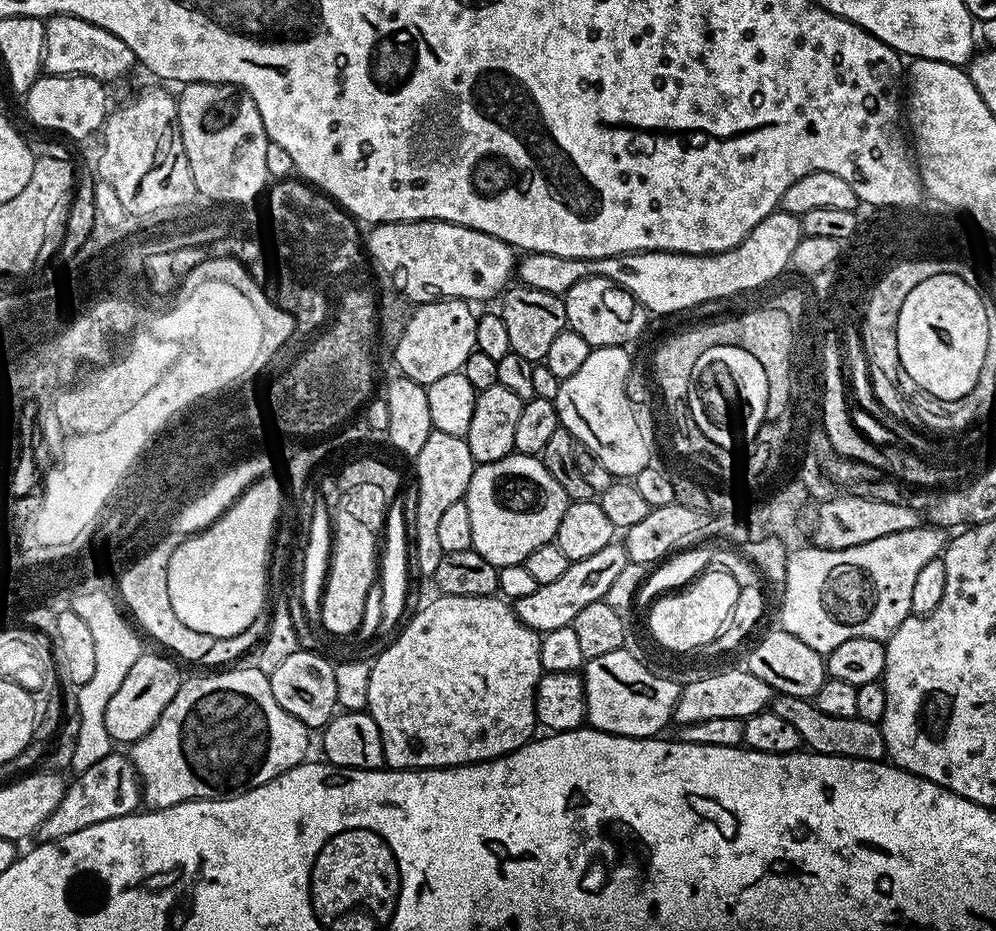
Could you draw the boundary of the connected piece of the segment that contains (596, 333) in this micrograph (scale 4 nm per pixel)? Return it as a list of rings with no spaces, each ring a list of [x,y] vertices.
[[[588,276],[563,293],[568,328],[577,332],[592,348],[628,346],[644,332],[650,313],[622,286],[604,276]]]

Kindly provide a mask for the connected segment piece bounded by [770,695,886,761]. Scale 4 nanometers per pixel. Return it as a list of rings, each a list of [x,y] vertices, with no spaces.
[[[777,695],[770,705],[770,711],[779,714],[785,722],[790,722],[798,730],[805,749],[817,756],[845,756],[855,760],[883,761],[886,756],[886,742],[879,724],[862,722],[862,718],[833,718],[831,714],[822,714],[811,699],[803,696]]]

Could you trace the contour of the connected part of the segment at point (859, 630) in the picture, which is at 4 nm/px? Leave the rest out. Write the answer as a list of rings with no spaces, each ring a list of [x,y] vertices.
[[[921,526],[914,530],[902,530],[886,538],[874,538],[874,542],[862,542],[862,546],[850,546],[846,550],[826,550],[807,546],[789,551],[786,576],[782,585],[784,601],[780,604],[780,624],[783,631],[802,638],[810,650],[827,654],[834,646],[842,646],[846,638],[874,638],[887,641],[892,631],[912,611],[910,594],[914,591],[914,582],[918,570],[926,562],[937,559],[946,547],[946,532],[935,526]]]

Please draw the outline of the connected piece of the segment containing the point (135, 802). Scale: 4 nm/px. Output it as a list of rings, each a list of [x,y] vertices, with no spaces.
[[[120,750],[110,751],[99,759],[84,773],[77,775],[72,784],[64,789],[62,802],[40,824],[38,836],[41,841],[66,838],[66,834],[78,834],[78,830],[86,830],[86,826],[94,826],[98,822],[106,822],[110,818],[130,816],[142,804],[142,785],[136,768],[127,755]]]

